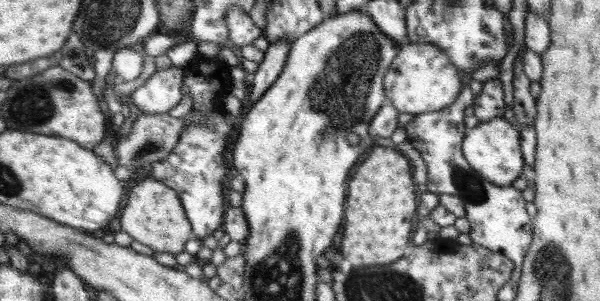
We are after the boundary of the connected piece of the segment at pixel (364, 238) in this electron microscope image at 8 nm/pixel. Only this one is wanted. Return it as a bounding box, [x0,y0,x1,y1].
[342,148,416,266]

